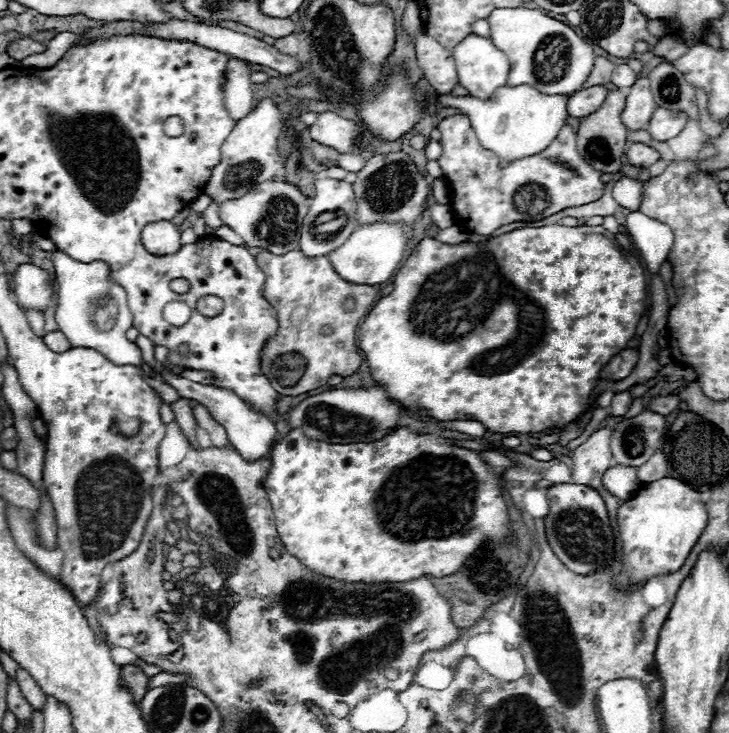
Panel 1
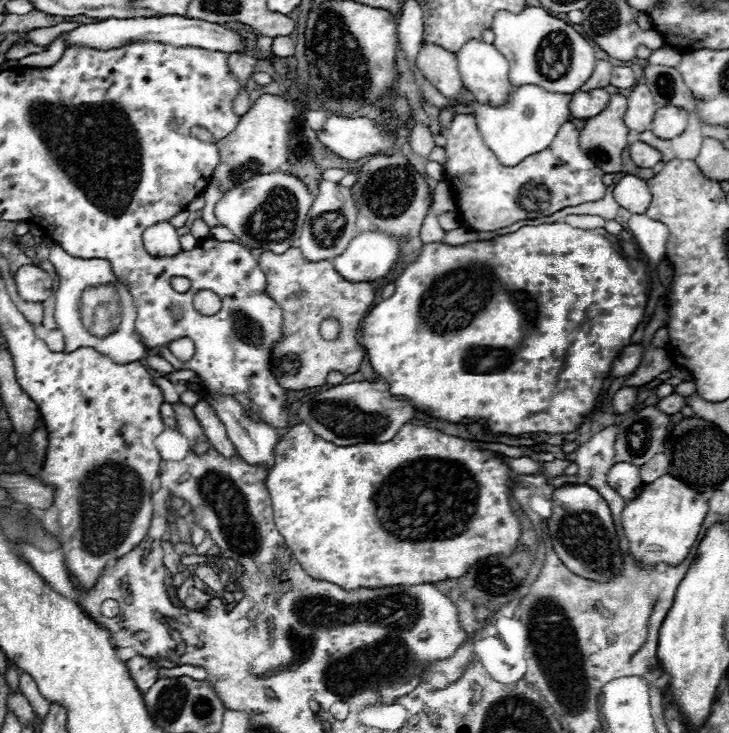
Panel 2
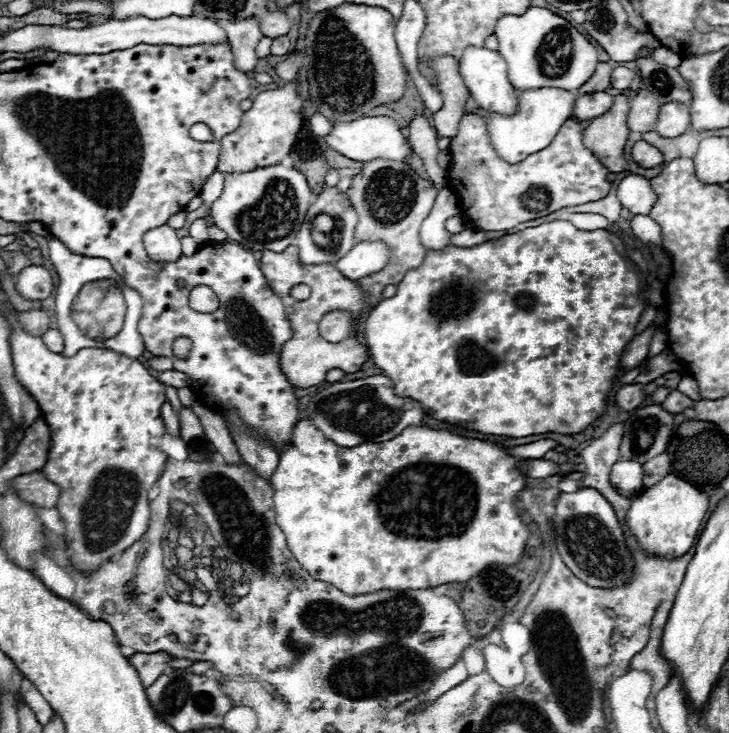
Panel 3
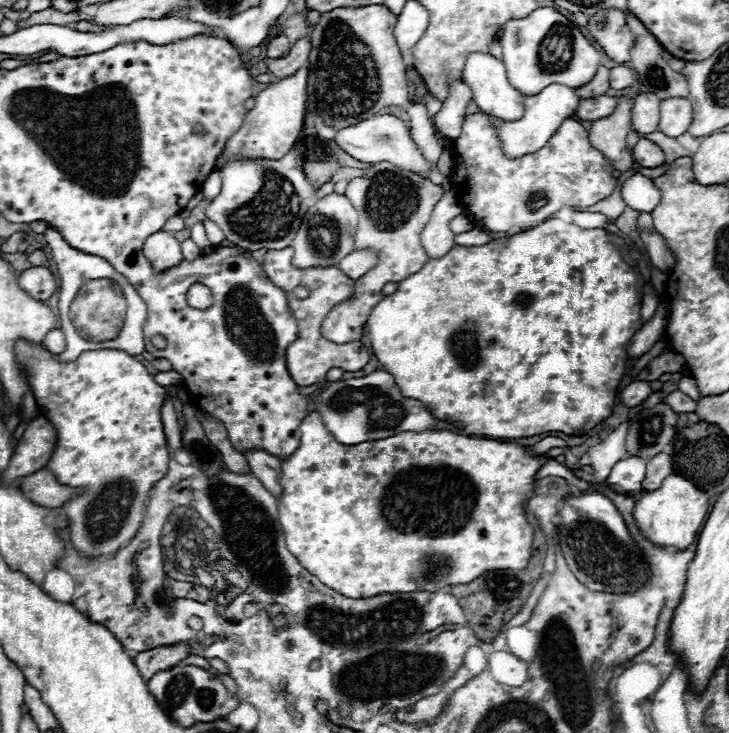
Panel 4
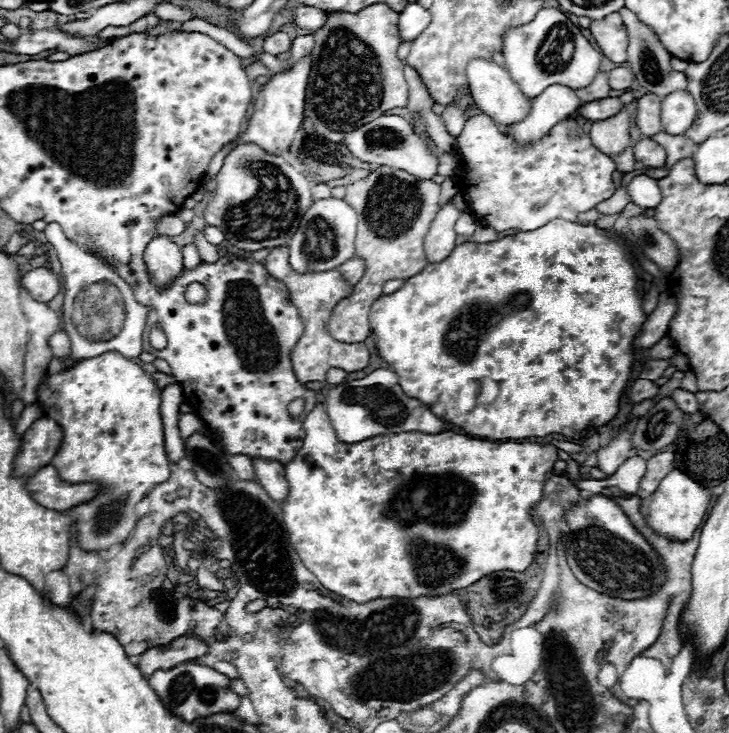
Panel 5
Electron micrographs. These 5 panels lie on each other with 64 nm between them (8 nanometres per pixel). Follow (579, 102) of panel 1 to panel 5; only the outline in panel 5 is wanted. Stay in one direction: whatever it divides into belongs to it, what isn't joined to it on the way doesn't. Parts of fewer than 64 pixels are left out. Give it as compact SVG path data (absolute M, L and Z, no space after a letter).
M602 98L602 100L596 100L596 102L588 102L588 104L582 104L580 108L580 116L586 116L590 120L606 120L610 116L616 116L620 110L622 110L622 102L618 98Z

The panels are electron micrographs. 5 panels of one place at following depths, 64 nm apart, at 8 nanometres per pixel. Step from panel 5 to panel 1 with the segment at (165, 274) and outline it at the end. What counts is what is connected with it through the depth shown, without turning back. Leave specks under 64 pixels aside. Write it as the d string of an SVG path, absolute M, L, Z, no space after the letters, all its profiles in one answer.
M170 220L152 222L142 230L142 244L150 254L174 254L180 250L180 232Z

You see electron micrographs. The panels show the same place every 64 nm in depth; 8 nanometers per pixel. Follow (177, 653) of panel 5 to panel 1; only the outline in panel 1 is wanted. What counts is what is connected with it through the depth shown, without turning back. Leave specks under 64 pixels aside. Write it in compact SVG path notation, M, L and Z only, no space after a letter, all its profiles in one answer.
M126 664L126 666L122 668L122 678L124 678L126 686L130 688L130 692L134 694L136 702L140 702L140 700L144 698L144 694L148 692L148 682L150 682L150 678L148 678L138 666L134 666L134 664Z

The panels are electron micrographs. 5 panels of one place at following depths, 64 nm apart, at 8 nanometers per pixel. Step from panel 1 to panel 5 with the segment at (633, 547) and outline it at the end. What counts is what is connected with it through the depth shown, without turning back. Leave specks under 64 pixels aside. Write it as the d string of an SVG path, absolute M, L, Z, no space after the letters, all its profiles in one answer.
M672 470L658 486L658 490L642 500L642 514L650 528L654 528L658 534L664 534L668 538L676 540L688 540L700 526L706 510L710 504L710 490L702 484L694 482L690 476L686 476L680 470Z

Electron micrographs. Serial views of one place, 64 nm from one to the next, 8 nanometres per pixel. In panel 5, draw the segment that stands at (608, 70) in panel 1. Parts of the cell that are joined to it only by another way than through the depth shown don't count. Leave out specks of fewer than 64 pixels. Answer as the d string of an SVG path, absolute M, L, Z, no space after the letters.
M598 72L598 76L594 78L594 82L586 88L580 88L576 90L578 98L582 102L592 102L592 100L600 100L600 98L608 98L608 92L612 88L608 86L608 74L606 72Z

